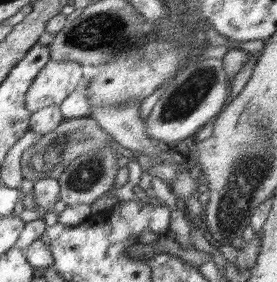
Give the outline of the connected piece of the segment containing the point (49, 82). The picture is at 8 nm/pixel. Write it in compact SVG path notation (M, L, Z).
M49 60L30 84L25 108L33 114L48 106L59 106L78 87L82 75L82 66L78 63Z

